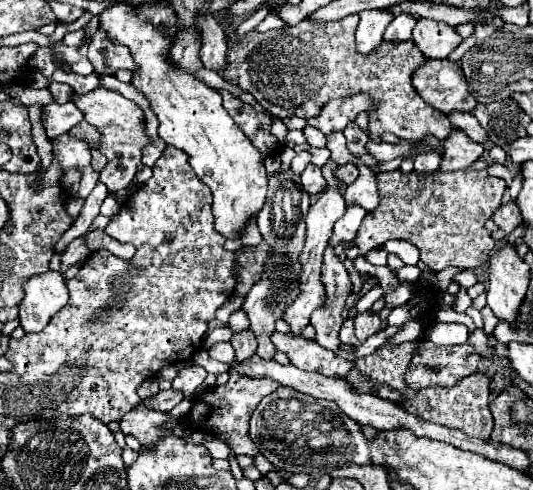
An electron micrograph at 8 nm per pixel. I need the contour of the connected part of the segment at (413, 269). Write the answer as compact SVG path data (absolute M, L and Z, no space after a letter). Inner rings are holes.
M404 266L402 270L396 272L400 282L416 282L420 278L420 274L422 274L422 270L418 266Z

